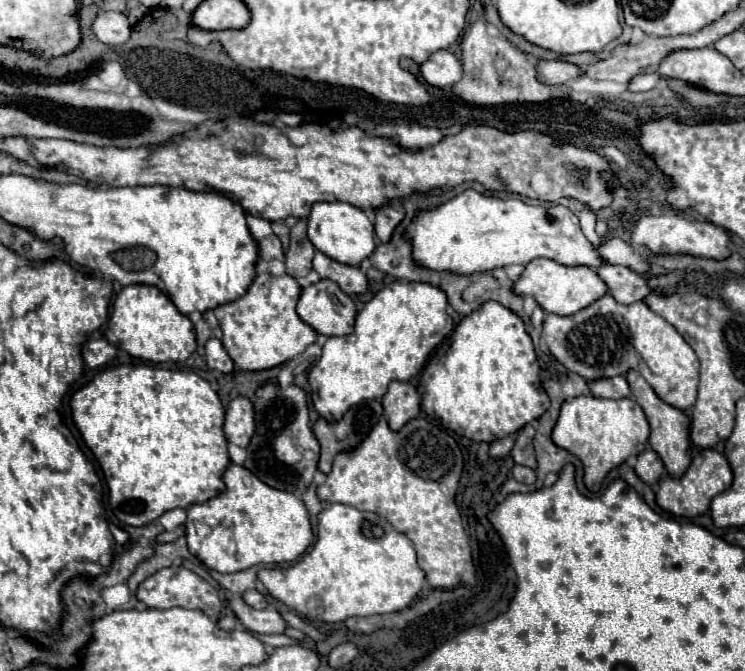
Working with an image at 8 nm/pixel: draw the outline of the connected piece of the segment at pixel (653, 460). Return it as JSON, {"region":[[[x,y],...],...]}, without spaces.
{"region":[[[646,448],[638,454],[638,464],[634,466],[634,470],[646,484],[656,484],[658,478],[664,474],[664,464],[652,448]]]}

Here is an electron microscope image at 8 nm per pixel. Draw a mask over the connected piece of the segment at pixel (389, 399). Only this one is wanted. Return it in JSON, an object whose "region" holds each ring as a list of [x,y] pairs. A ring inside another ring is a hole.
{"region":[[[394,380],[382,398],[382,406],[384,406],[384,416],[390,428],[398,432],[408,420],[418,416],[420,396],[412,384]]]}

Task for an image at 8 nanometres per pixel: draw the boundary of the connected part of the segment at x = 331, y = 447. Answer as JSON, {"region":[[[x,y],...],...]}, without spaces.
{"region":[[[376,400],[366,404],[352,406],[342,420],[336,424],[328,424],[326,420],[318,420],[314,424],[314,436],[320,442],[320,462],[318,470],[328,474],[336,454],[354,450],[374,428],[378,418],[382,416],[382,406]]]}

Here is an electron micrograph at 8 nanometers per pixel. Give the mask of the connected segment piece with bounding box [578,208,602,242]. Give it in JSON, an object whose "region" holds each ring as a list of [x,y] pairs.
{"region":[[[584,208],[578,212],[580,216],[580,224],[582,224],[582,232],[584,236],[588,236],[588,240],[592,242],[602,242],[602,238],[594,232],[594,224],[596,224],[596,214],[590,208]]]}

